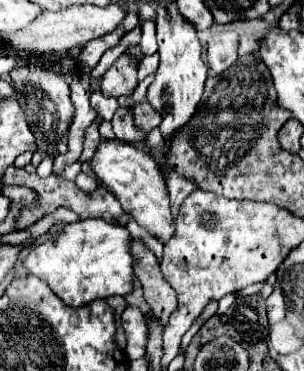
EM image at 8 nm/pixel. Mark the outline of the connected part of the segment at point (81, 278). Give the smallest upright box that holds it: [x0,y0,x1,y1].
[22,217,134,307]

